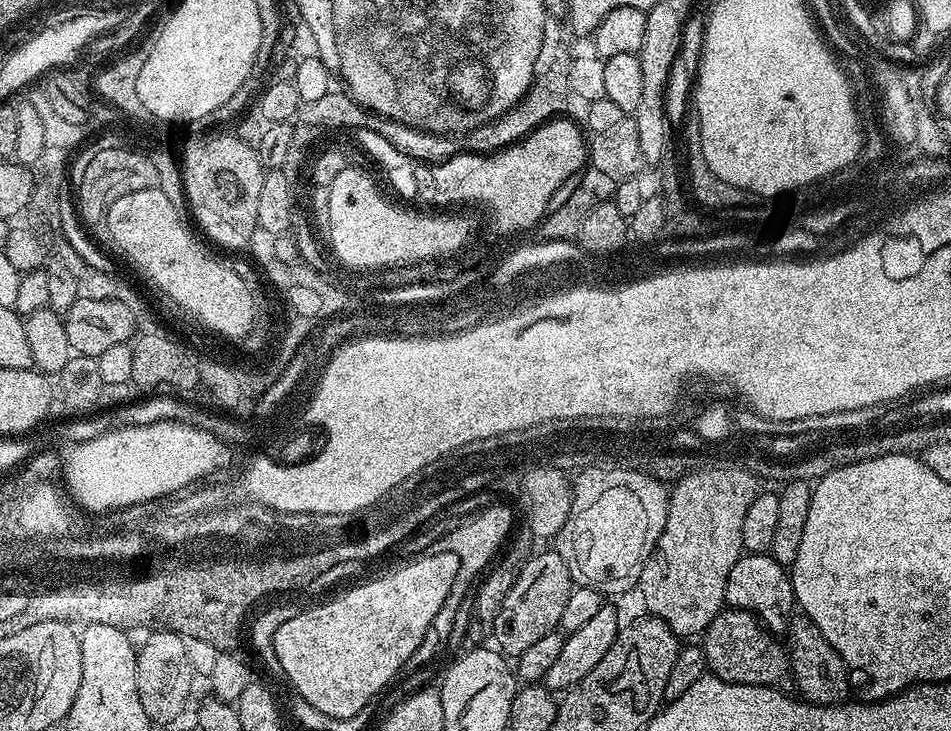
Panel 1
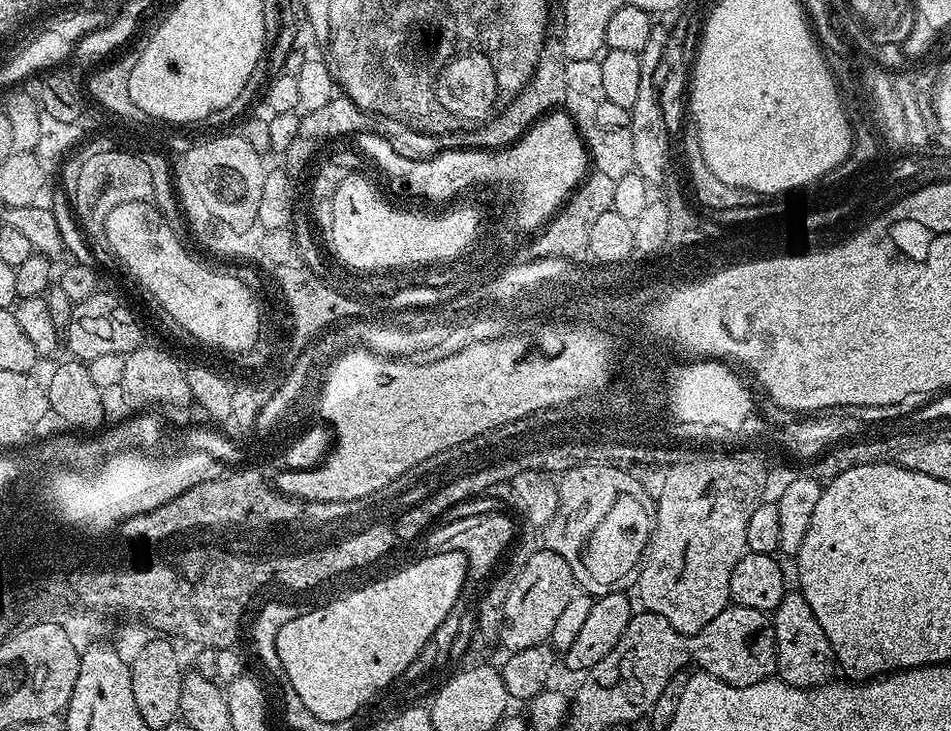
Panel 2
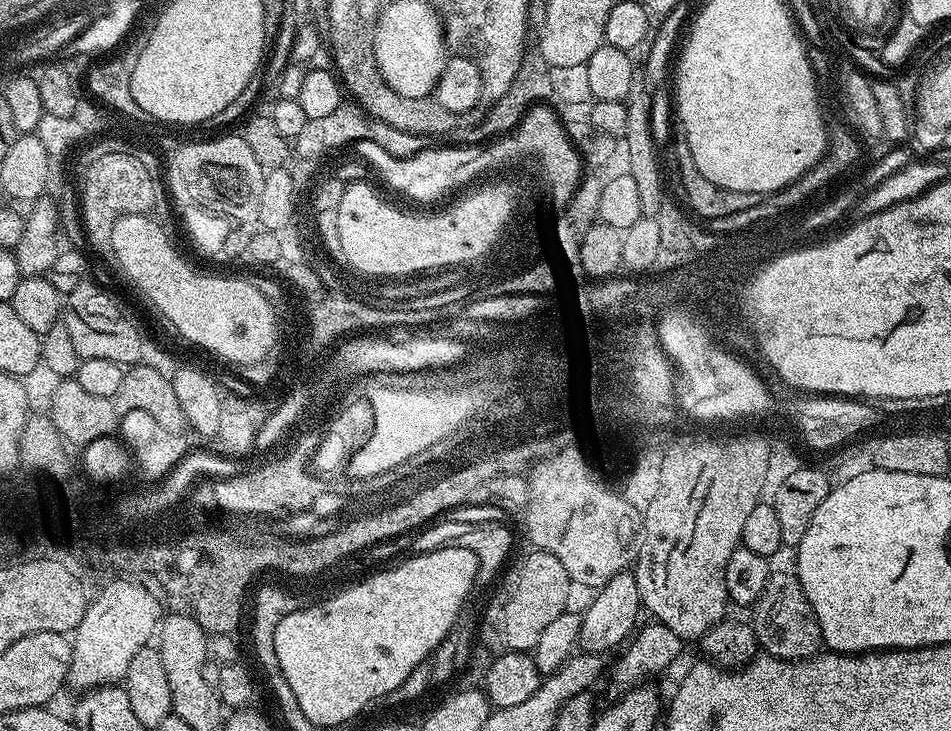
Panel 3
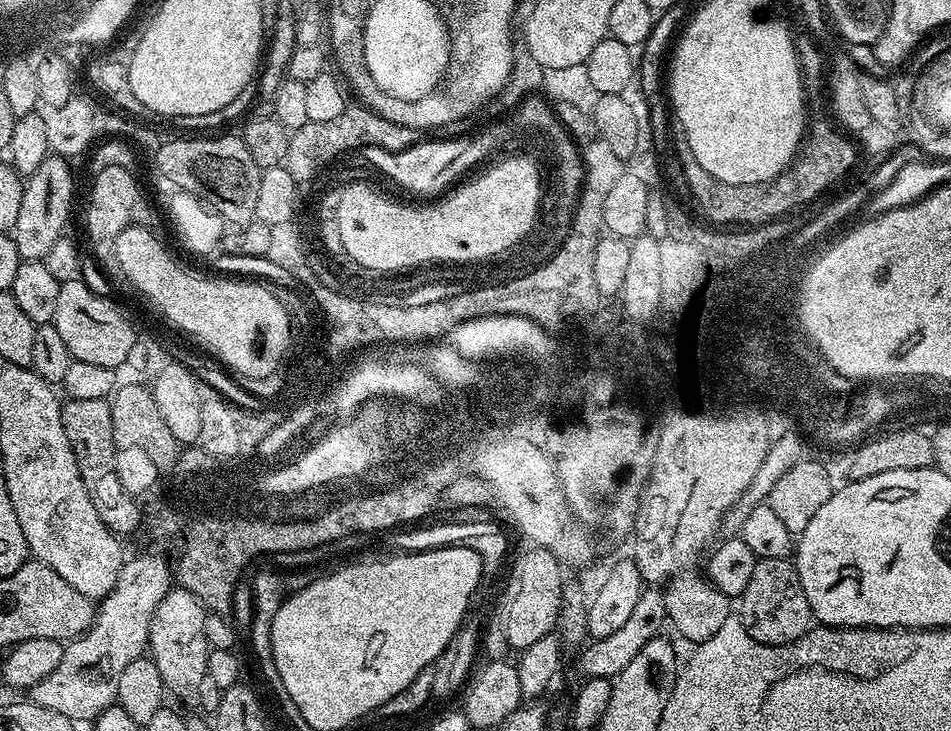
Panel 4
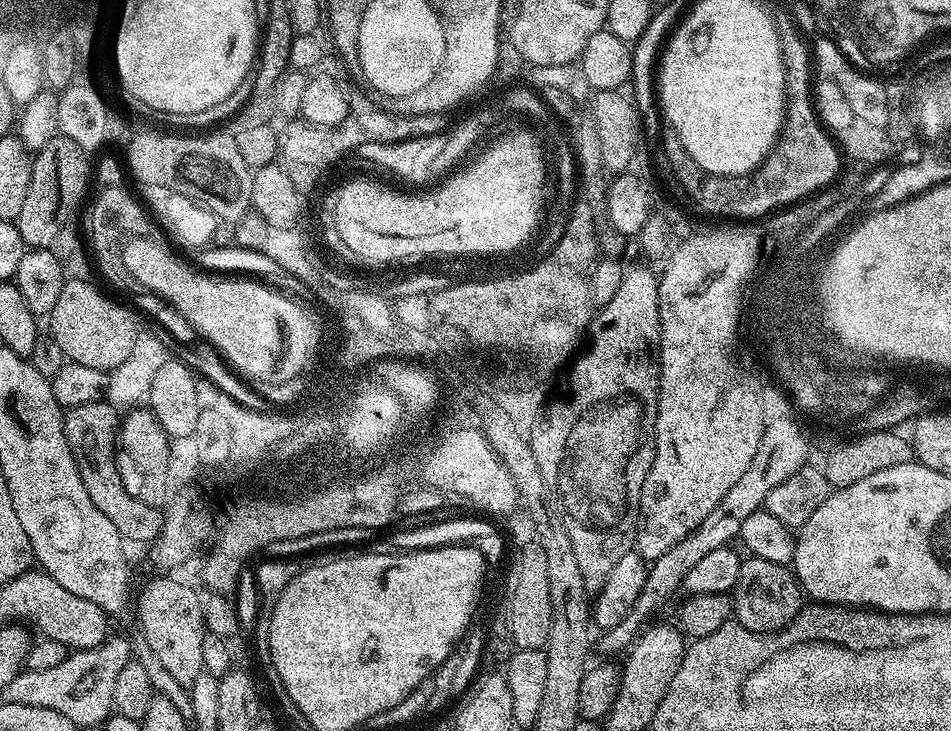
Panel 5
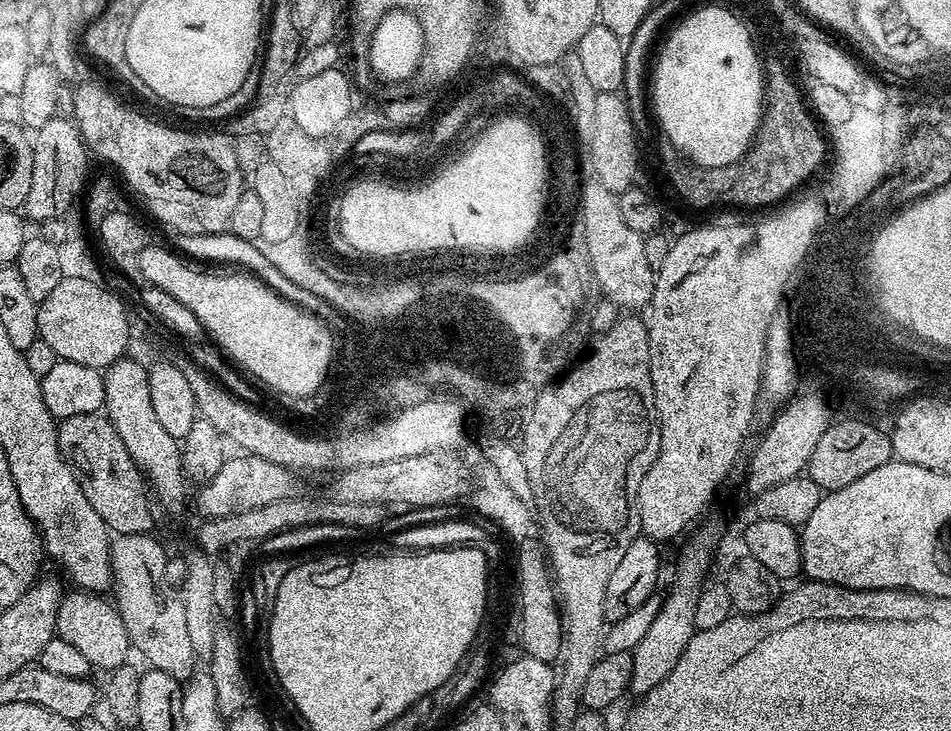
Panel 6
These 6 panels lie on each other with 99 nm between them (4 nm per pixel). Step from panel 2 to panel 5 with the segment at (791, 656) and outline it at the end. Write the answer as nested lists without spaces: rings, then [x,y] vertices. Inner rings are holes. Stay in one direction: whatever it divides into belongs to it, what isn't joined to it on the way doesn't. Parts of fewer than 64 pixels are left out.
[[[754,555],[741,559],[738,582],[730,595],[735,623],[755,632],[779,632],[800,613],[802,607],[802,589],[796,582],[793,569]]]

